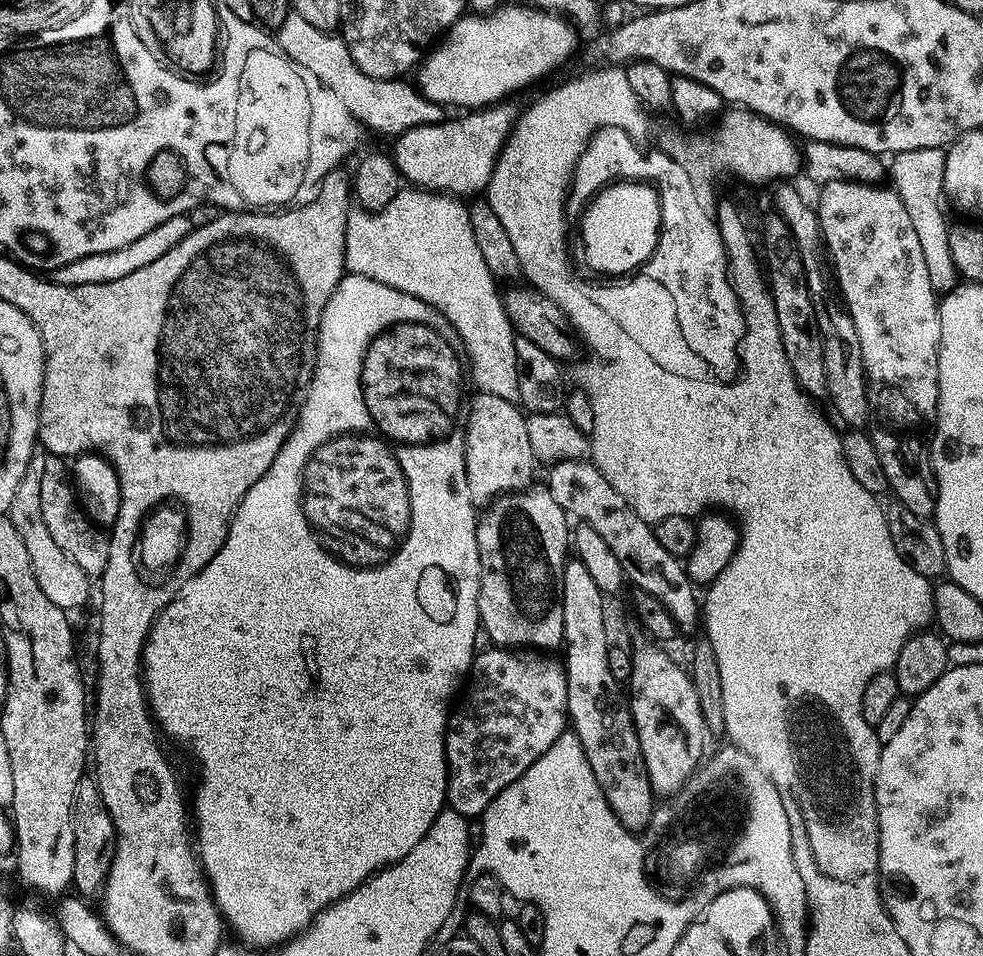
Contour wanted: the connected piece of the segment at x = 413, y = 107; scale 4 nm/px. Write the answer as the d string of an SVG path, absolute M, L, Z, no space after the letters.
M292 14L283 24L279 25L278 43L280 51L287 56L297 68L303 70L313 81L319 82L323 87L329 88L338 96L338 102L350 110L350 114L365 129L373 128L384 136L399 138L405 132L421 128L427 124L445 123L445 109L439 104L432 104L411 84L403 79L375 80L366 74L354 62L348 44L343 35L323 32L318 26L310 26L306 18Z

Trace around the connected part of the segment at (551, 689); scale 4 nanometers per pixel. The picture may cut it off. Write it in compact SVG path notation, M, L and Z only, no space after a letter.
M499 646L493 647L488 653L477 655L472 662L472 670L470 673L470 683L468 688L468 709L465 712L457 711L454 719L451 721L448 730L448 803L447 807L451 811L462 814L469 818L483 817L484 811L489 808L498 798L498 794L502 794L510 786L514 786L514 782L518 782L518 778L522 778L526 774L526 770L530 770L530 766L534 766L534 762L538 762L538 758L542 758L542 754L546 754L546 750L550 750L550 746L554 746L558 742L558 738L562 738L562 734L569 731L570 721L568 718L568 673L565 672L563 663L559 659L547 660L547 655L537 654L535 651L528 650L521 654L516 650L505 650Z

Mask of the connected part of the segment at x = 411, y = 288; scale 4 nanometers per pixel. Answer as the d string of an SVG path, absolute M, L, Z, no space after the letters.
M404 190L381 212L356 210L348 217L346 234L347 271L353 276L365 276L382 282L402 294L410 294L438 310L454 326L462 338L468 362L474 373L474 384L480 392L489 392L503 400L517 399L518 367L516 361L516 340L518 333L508 321L502 307L502 296L492 289L494 277L486 266L474 242L474 230L466 208L459 199L447 194Z

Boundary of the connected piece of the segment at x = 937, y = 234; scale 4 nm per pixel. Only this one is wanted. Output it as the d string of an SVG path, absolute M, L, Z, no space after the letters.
M940 148L930 150L910 150L901 152L895 157L896 160L890 164L890 180L893 180L893 189L902 198L906 212L910 215L910 222L913 223L914 231L918 235L918 242L922 246L922 254L926 258L926 270L930 270L930 282L937 294L953 292L958 286L958 273L954 266L954 258L950 254L949 231L950 224L947 224L944 216L945 178L946 178L946 155Z

